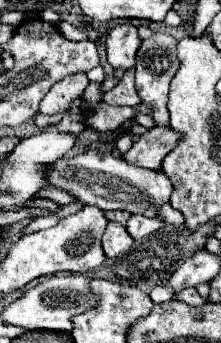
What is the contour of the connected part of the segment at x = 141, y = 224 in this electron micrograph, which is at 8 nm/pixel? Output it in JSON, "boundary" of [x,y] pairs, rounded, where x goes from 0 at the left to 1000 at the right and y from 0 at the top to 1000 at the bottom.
{"boundary":[[[611,624],[611,630],[593,630],[593,636],[575,641],[566,659],[575,659],[575,676],[584,676],[611,700],[629,700],[629,694],[674,688],[674,682],[692,682],[701,671],[738,665],[747,653],[738,653],[729,636],[665,636],[665,630]]]}

